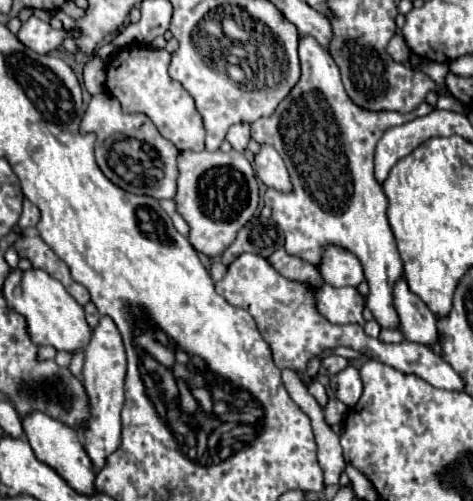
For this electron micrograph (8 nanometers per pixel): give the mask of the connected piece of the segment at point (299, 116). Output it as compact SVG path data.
M301 36L299 40L299 60L301 60L301 80L291 90L291 94L277 106L275 114L269 118L259 118L251 124L251 138L259 144L271 144L285 160L289 174L293 178L293 192L281 194L277 190L267 190L265 204L271 206L271 218L285 232L285 250L293 256L299 256L311 264L317 264L321 258L321 248L325 244L339 244L351 250L365 270L365 280L371 288L371 298L367 298L367 308L373 312L381 328L393 328L399 324L397 312L393 308L393 286L403 272L403 262L397 252L397 244L387 224L387 198L381 184L375 180L373 158L375 144L383 132L391 126L405 124L413 118L425 116L431 112L427 104L415 108L415 112L367 112L359 108L345 92L339 66L331 60L331 54L321 48L313 36Z

